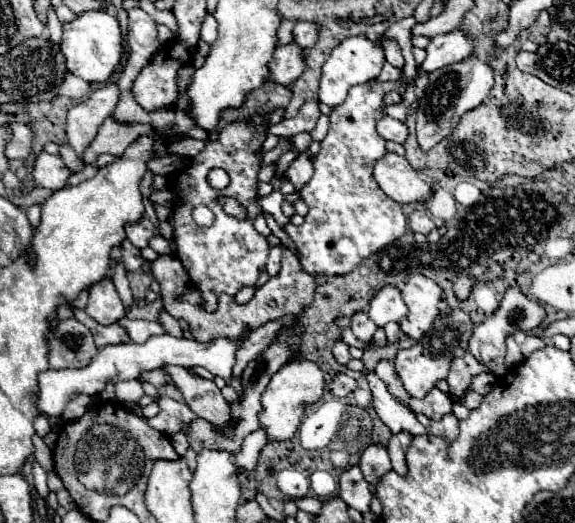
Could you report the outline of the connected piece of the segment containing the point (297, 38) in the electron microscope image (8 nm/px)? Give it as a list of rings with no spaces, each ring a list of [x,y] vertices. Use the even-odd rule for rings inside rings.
[[[298,21],[292,29],[292,43],[300,45],[302,49],[308,49],[308,47],[314,47],[314,41],[318,37],[318,25],[314,23],[306,23],[306,21]]]

